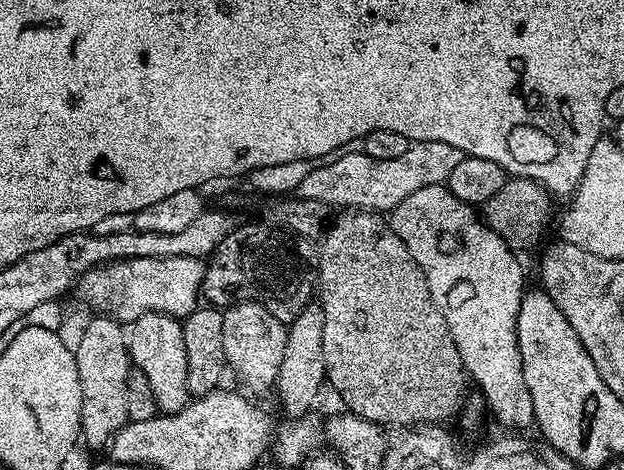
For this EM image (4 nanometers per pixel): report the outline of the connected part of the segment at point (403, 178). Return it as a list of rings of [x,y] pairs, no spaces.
[[[445,141],[412,143],[411,148],[403,156],[390,159],[389,161],[377,161],[373,157],[363,154],[362,150],[351,150],[346,153],[336,154],[330,161],[323,161],[318,165],[312,166],[311,171],[305,177],[305,181],[299,183],[298,198],[308,199],[309,201],[321,201],[326,203],[328,208],[331,209],[354,209],[357,211],[390,213],[394,211],[397,205],[401,205],[401,201],[405,201],[405,197],[409,197],[409,193],[417,193],[417,189],[425,189],[429,185],[446,184],[449,173],[453,173],[453,168],[465,158],[461,149],[453,149],[453,145],[445,145]]]

